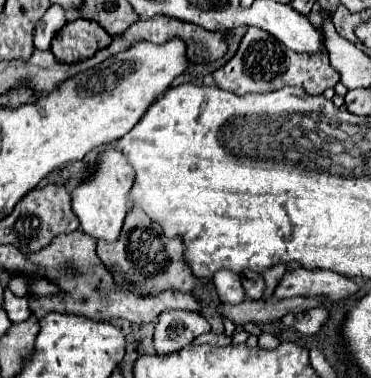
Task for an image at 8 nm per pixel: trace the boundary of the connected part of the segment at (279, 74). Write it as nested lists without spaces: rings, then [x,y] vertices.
[[[248,27],[236,55],[222,69],[214,71],[212,75],[220,89],[232,91],[236,95],[268,93],[268,91],[282,89],[286,85],[304,87],[304,91],[310,95],[322,95],[328,87],[334,87],[340,81],[338,71],[334,71],[330,67],[326,51],[322,51],[320,55],[294,53],[258,27]]]

